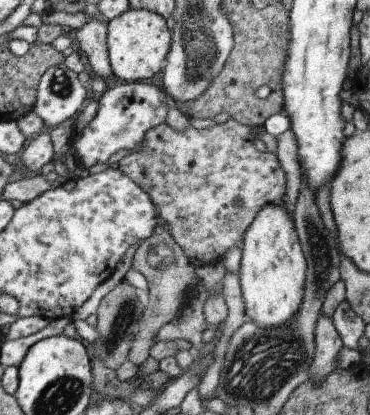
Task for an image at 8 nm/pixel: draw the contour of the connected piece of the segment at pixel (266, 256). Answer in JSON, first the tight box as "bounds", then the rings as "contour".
{"bounds":[238,201,305,329],"contour":[[[284,201],[279,205],[265,205],[255,213],[242,237],[238,275],[245,318],[259,329],[281,327],[283,323],[293,321],[303,297],[305,269],[293,217],[286,210]]]}

